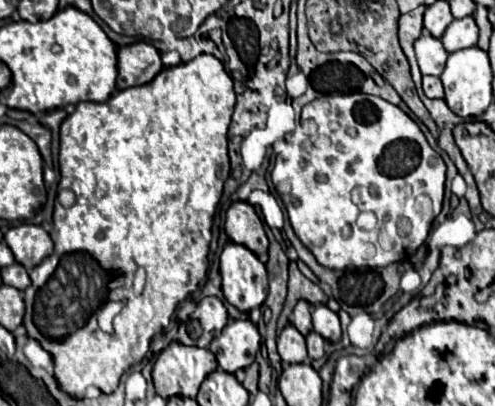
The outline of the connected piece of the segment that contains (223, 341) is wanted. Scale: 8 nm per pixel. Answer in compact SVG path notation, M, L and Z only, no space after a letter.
M229 321L223 327L221 335L215 337L209 345L217 363L223 371L235 373L237 369L245 369L255 361L255 355L261 347L261 337L257 327L251 321Z

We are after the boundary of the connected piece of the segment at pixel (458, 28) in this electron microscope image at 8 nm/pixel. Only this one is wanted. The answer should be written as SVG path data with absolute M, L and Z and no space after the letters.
M473 17L455 19L455 21L447 27L447 31L445 31L441 43L443 43L443 47L445 47L447 53L455 53L455 51L459 51L459 49L475 47L475 45L477 45L477 33L479 33L479 29L477 29Z

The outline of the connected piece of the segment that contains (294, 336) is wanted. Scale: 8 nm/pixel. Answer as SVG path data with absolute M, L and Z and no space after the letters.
M287 325L281 335L277 337L277 351L281 355L283 365L293 365L293 363L303 363L307 361L307 347L305 347L305 337L295 331L295 327Z

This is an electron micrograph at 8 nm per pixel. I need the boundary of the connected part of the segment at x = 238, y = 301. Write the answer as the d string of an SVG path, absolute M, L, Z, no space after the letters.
M237 243L225 245L219 257L225 299L243 313L261 307L267 297L267 269L255 253Z

